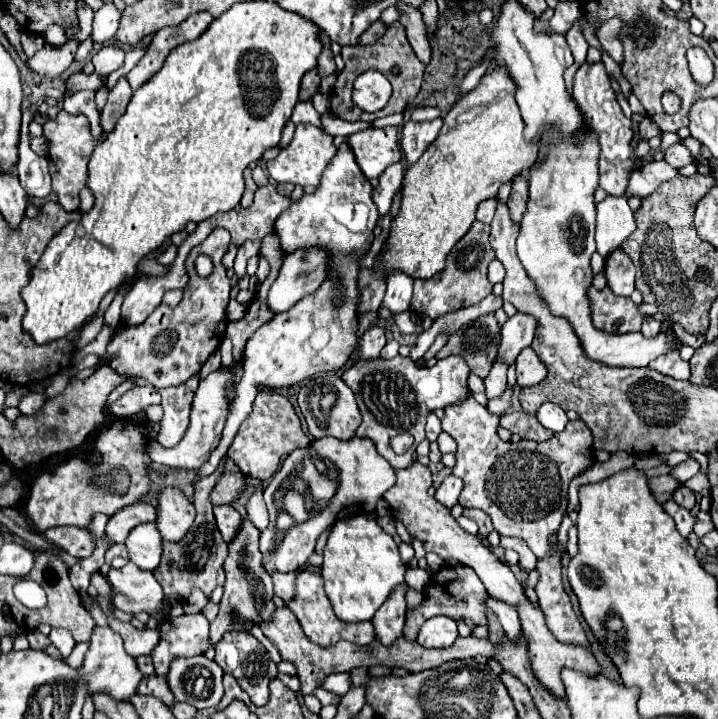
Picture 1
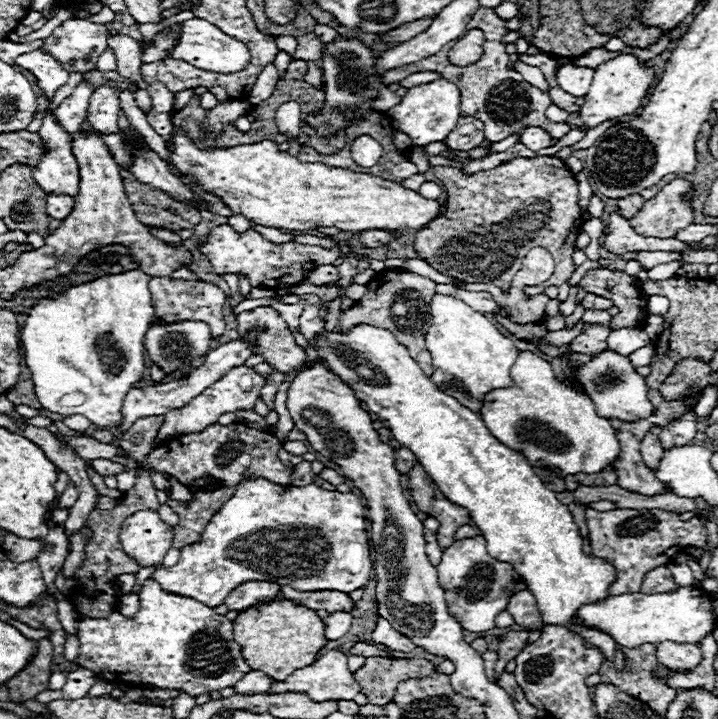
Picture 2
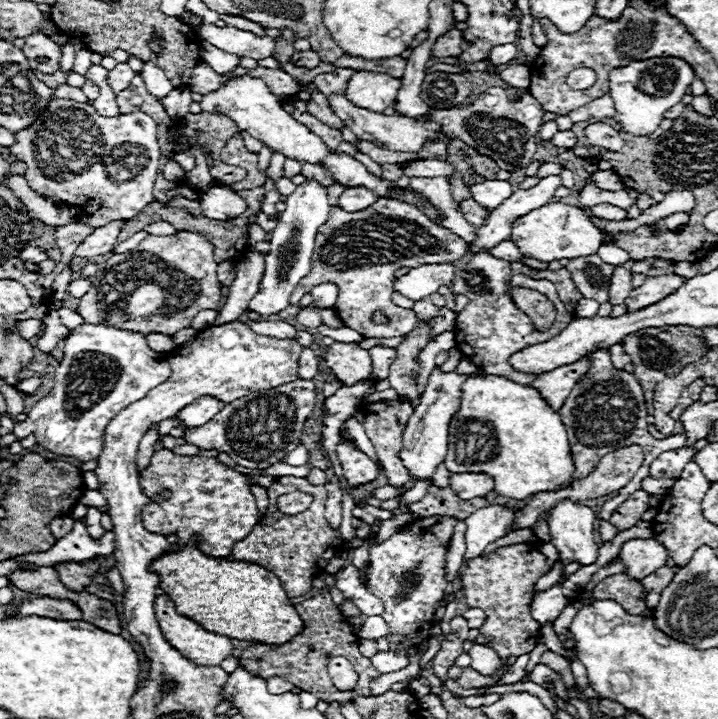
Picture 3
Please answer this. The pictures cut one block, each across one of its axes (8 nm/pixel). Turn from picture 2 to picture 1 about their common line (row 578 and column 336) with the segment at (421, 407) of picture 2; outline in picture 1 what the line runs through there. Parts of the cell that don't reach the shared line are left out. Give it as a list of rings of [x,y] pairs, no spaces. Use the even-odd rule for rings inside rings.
[[[366,516],[342,518],[332,526],[328,544],[324,548],[322,578],[324,590],[332,602],[336,616],[344,622],[372,620],[376,610],[388,600],[396,586],[404,584],[406,564],[400,558],[398,544],[386,534],[376,520]]]

